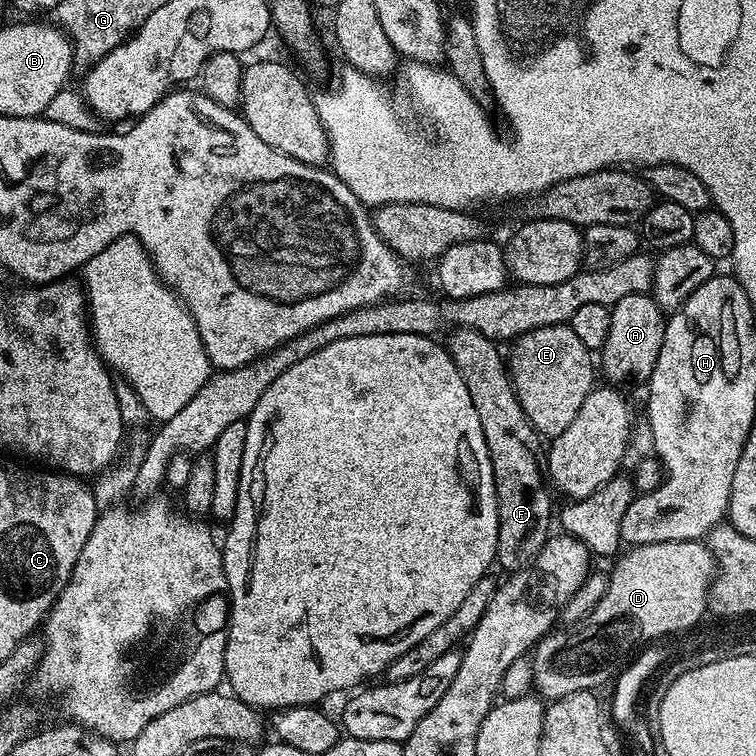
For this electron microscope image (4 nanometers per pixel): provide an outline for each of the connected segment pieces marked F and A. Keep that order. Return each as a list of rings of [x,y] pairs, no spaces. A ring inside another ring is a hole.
[[[460,326],[453,332],[456,333],[446,340],[446,347],[452,355],[452,361],[464,375],[466,390],[470,390],[474,410],[478,410],[478,422],[482,422],[482,434],[492,459],[498,506],[495,563],[501,564],[505,573],[519,572],[535,560],[554,528],[553,493],[546,483],[546,472],[542,467],[542,437],[526,418],[518,402],[505,357],[503,360],[496,349],[499,348],[497,341],[486,338],[473,328]]]
[[[630,294],[630,298],[622,298],[611,309],[610,334],[606,334],[604,347],[599,349],[599,363],[604,363],[604,372],[613,385],[624,386],[627,380],[647,381],[662,350],[666,313],[648,294]]]

